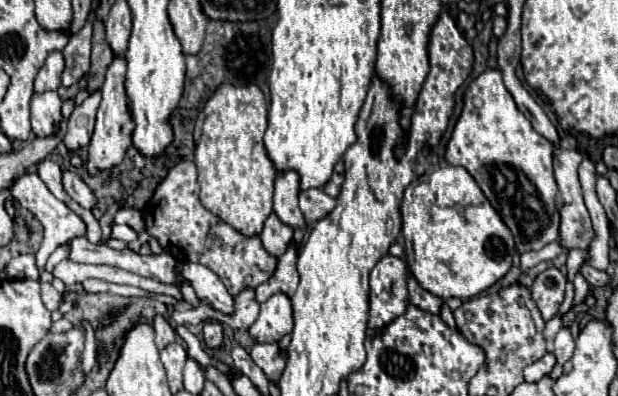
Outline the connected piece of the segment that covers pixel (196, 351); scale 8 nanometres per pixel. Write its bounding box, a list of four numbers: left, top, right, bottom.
[176,327,212,367]

